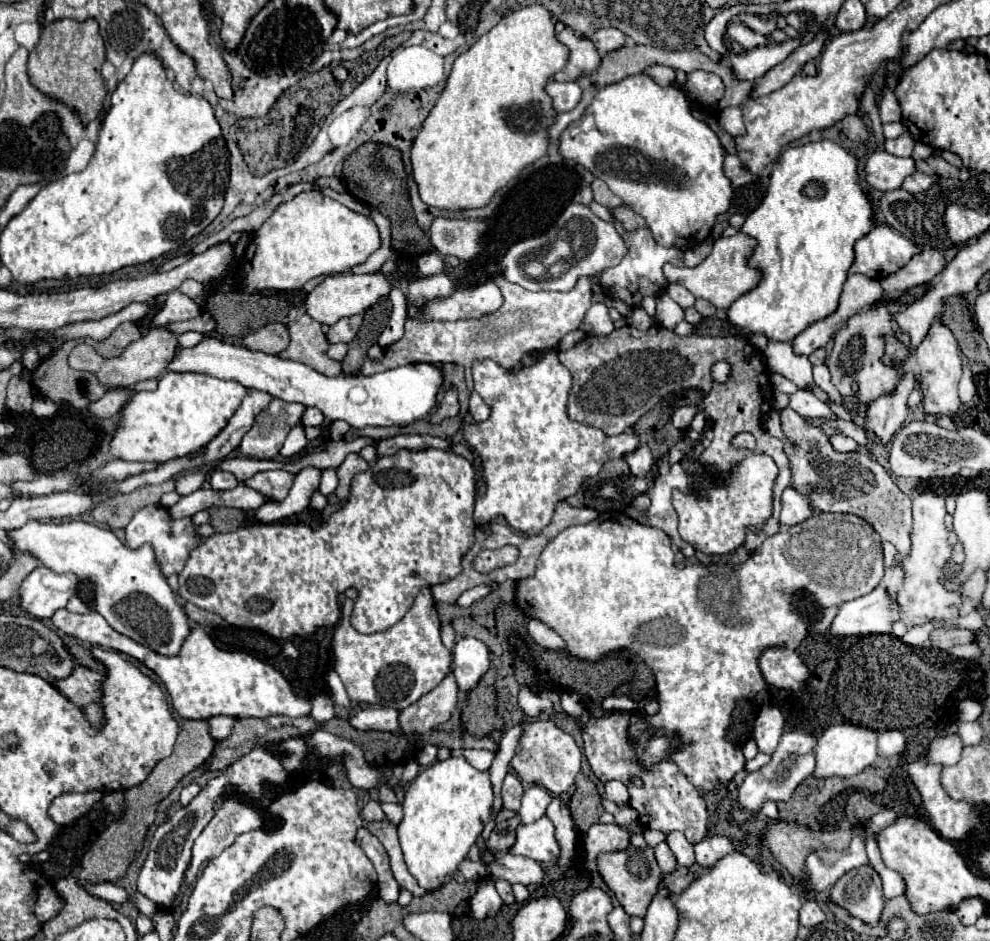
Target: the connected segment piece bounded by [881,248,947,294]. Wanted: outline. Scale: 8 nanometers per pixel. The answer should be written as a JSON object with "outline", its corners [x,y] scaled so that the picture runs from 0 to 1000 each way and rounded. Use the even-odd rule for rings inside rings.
{"outline":[[[932,264],[908,289],[892,295],[890,304],[896,312],[910,312],[922,304],[942,300],[955,287],[955,283],[957,283],[957,276],[948,266]]]}

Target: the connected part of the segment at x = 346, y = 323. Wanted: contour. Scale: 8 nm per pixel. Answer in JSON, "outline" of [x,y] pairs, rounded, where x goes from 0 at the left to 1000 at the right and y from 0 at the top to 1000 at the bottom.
{"outline":[[[353,336],[353,338],[344,338],[342,342],[338,342],[332,353],[330,353],[330,361],[332,363],[355,363],[365,346],[365,336]]]}

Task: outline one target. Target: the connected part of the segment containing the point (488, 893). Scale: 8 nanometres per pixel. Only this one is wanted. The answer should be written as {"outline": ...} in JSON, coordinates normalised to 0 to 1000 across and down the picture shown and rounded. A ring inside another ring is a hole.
{"outline":[[[490,933],[484,939],[484,946],[482,946],[482,950],[478,952],[478,956],[474,961],[476,973],[480,978],[496,976],[496,973],[500,973],[506,967],[506,963],[508,963],[508,959],[506,959],[506,952],[500,946],[500,937],[496,933]]]}

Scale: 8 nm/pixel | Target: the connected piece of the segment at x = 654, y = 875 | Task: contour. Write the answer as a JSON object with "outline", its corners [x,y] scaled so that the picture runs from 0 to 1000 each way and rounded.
{"outline":[[[635,899],[633,903],[627,903],[627,905],[605,908],[603,927],[607,929],[607,933],[615,942],[615,946],[621,950],[625,961],[631,965],[631,969],[637,973],[645,973],[645,976],[649,976],[654,971],[654,965],[656,965],[660,952],[664,950],[664,939],[670,931],[670,927],[666,925],[664,916],[662,916],[660,901],[645,903],[639,899]]]}

